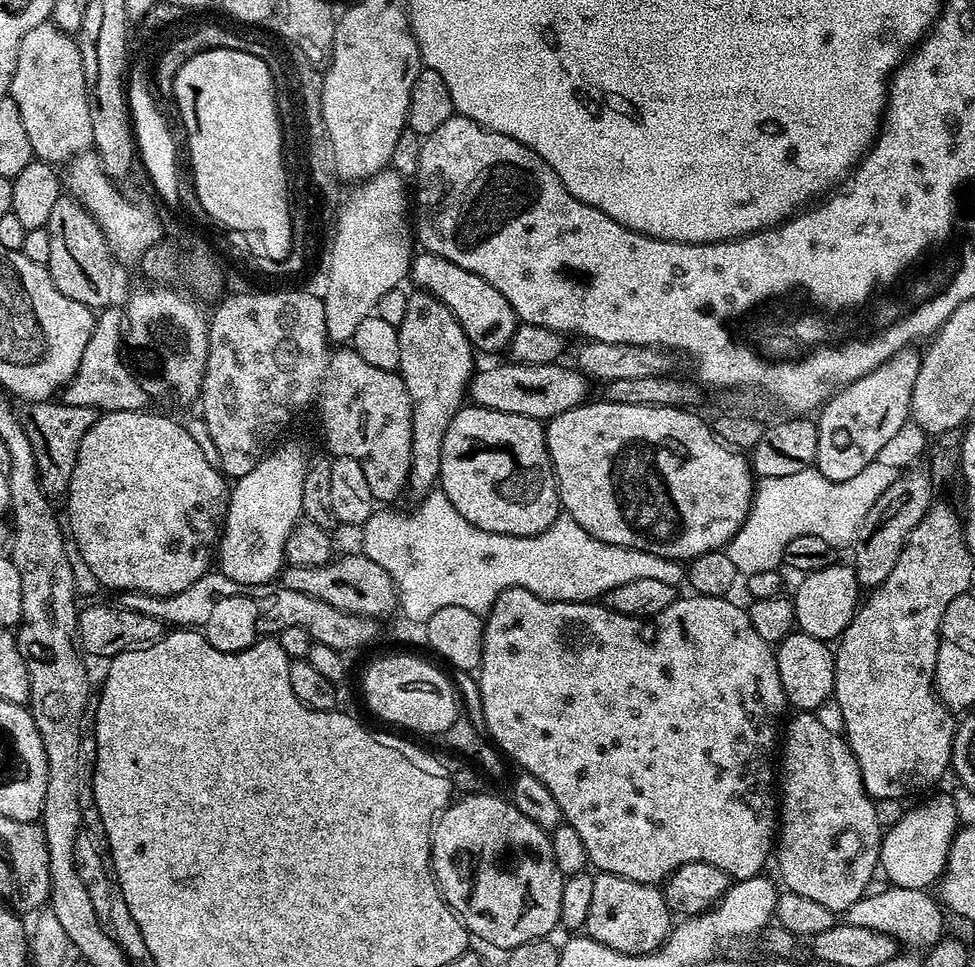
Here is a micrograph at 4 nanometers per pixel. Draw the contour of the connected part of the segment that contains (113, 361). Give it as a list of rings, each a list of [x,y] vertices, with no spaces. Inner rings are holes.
[[[109,306],[96,317],[94,334],[90,334],[90,342],[86,344],[86,350],[82,350],[82,362],[78,362],[78,370],[71,382],[62,389],[62,400],[70,406],[92,407],[101,413],[141,411],[148,400],[142,385],[136,381],[134,373],[128,369],[124,356],[120,353],[122,348],[122,333],[124,330],[124,317],[121,309]]]

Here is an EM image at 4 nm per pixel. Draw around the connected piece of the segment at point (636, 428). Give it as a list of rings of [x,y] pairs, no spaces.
[[[597,399],[597,404],[585,402],[574,410],[566,410],[566,414],[558,414],[547,421],[544,433],[548,443],[548,453],[552,459],[552,468],[556,472],[556,480],[560,484],[560,502],[563,511],[586,530],[594,538],[614,546],[626,546],[634,550],[646,550],[650,554],[658,554],[662,558],[689,562],[708,551],[718,551],[727,546],[734,534],[744,525],[754,495],[754,473],[749,457],[743,451],[737,450],[719,440],[712,431],[709,421],[695,416],[695,411],[686,408],[667,408],[666,406],[622,406],[609,400]]]

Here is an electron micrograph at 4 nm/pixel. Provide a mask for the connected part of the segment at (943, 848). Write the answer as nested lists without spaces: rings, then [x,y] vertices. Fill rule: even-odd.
[[[938,794],[932,800],[928,800],[914,808],[909,807],[902,819],[899,819],[894,826],[883,833],[880,843],[879,867],[881,873],[889,879],[888,882],[897,888],[902,889],[929,889],[944,873],[948,863],[949,848],[952,840],[958,831],[958,812],[953,800],[944,795]]]

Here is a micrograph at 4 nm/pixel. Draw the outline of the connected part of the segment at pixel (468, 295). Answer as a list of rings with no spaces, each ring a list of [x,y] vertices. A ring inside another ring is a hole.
[[[420,250],[412,257],[410,280],[411,283],[416,283],[417,289],[438,297],[451,310],[454,318],[458,318],[466,336],[470,338],[473,349],[479,350],[481,353],[483,353],[482,351],[496,352],[499,348],[500,351],[507,349],[508,342],[511,340],[518,323],[516,313],[506,302],[506,298],[502,294],[498,294],[498,290],[494,290],[494,286],[490,286],[490,282],[486,282],[486,278],[478,278],[478,274],[470,274],[470,270],[462,270],[462,266],[454,266],[454,262],[450,262],[438,254]]]

